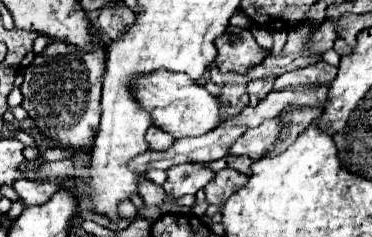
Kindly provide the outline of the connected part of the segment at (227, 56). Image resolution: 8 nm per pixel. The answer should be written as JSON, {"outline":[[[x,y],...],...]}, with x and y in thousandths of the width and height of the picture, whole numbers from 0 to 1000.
{"outline":[[[613,110],[608,135],[581,169],[586,236],[581,270],[591,304],[661,304],[667,287],[699,270],[720,228],[715,203],[694,194],[672,127],[645,127]]]}

